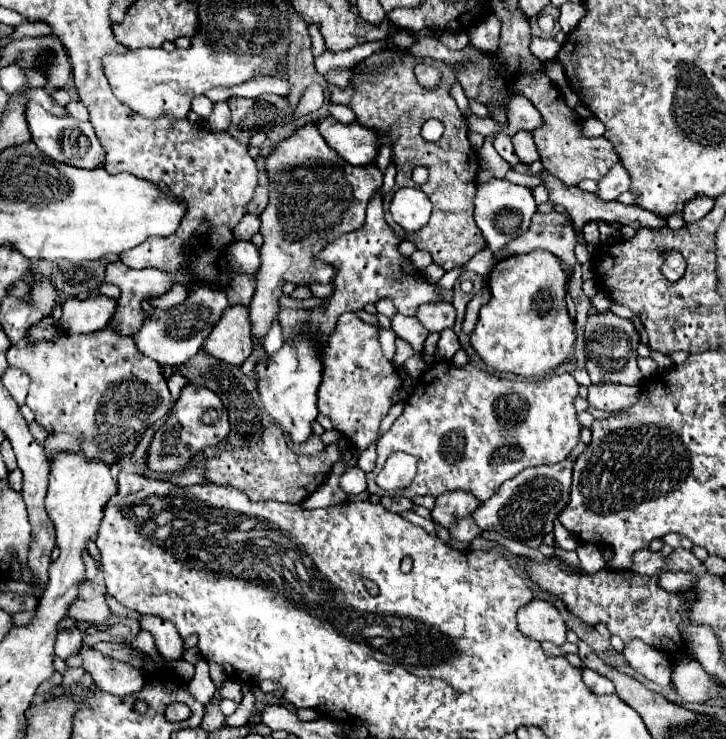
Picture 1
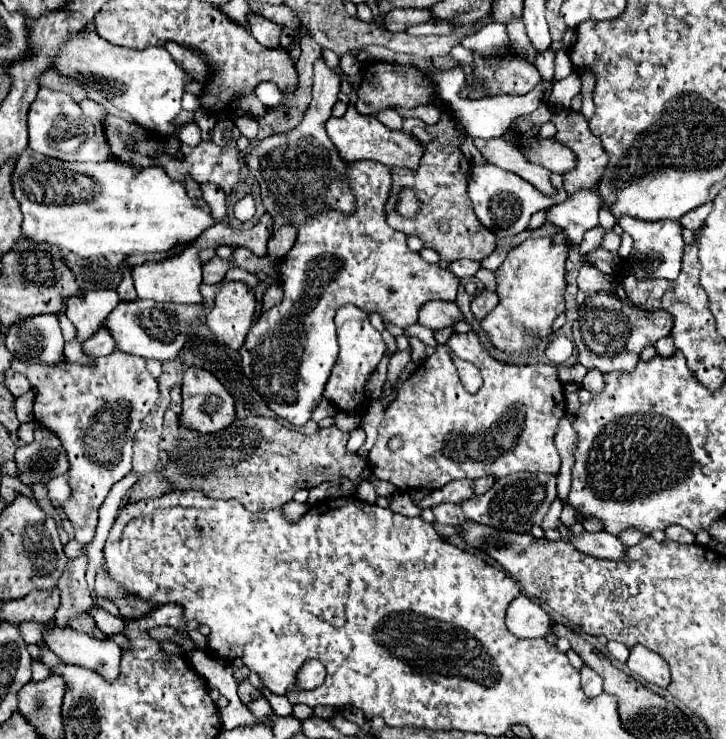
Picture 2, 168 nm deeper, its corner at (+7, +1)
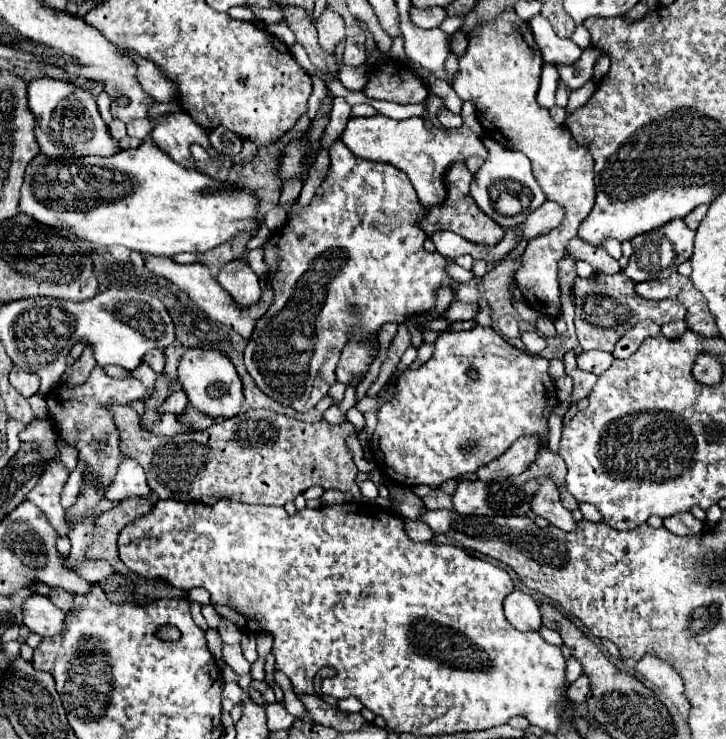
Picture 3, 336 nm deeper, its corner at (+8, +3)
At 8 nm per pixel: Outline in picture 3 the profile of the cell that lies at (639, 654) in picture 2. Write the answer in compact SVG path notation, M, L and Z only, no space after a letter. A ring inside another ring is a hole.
M646 653L634 667L642 677L646 677L650 683L654 683L664 695L668 695L672 699L674 705L678 705L678 711L688 717L688 709L690 703L684 697L684 685L680 675L676 673L676 669L672 665L668 665L664 659L654 657L650 653Z

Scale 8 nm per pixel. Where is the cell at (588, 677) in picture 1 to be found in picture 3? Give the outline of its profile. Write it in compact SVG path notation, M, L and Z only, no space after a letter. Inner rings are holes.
M580 675L568 689L568 697L574 701L574 703L584 703L586 697L590 693L590 677L588 675Z

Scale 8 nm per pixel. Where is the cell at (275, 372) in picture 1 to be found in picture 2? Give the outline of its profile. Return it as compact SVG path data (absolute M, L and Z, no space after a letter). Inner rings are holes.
M355 161L355 163L347 163L347 183L351 183L351 191L355 195L355 211L351 215L343 215L341 211L333 211L333 209L323 209L319 215L313 215L311 219L307 219L307 223L303 223L303 227L299 229L299 235L297 235L297 241L293 245L293 249L279 261L279 271L281 271L281 287L285 291L285 297L283 301L269 309L267 313L263 313L249 329L247 333L247 339L245 339L245 345L239 349L241 353L241 359L243 359L243 373L247 375L247 379L251 381L253 389L257 393L261 393L261 397L265 399L265 403L269 405L271 411L275 411L275 415L287 419L289 423L293 425L305 425L309 419L311 419L311 413L315 411L315 407L319 405L319 401L323 399L323 391L325 391L325 383L331 375L331 369L335 365L335 359L337 359L337 335L335 335L335 323L333 323L333 317L335 317L335 311L341 307L341 305L347 305L347 303L355 303L357 307L367 307L367 313L379 313L385 321L397 325L397 327L409 327L413 323L417 323L417 317L419 317L419 309L421 305L429 303L429 301L455 301L455 295L457 295L457 287L459 287L459 277L447 269L441 269L437 264L427 263L421 259L419 253L413 253L409 247L407 247L407 235L391 229L387 225L387 217L385 217L385 203L389 199L389 191L391 191L391 169L383 163L375 163L375 161Z

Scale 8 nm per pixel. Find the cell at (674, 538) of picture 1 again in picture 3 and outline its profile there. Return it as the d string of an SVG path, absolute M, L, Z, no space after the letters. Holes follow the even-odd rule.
M692 513L668 517L664 521L664 527L670 529L674 535L680 535L680 537L692 537L692 535L700 535L704 531L704 523L698 521Z

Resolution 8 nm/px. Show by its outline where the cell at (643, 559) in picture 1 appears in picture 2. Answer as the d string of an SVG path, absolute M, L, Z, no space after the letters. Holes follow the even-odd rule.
M559 525L557 531L561 533L563 539L571 541L579 551L593 555L593 557L603 557L603 559L623 559L625 555L625 547L621 545L621 541L615 535L607 535L605 531L599 533L587 533L583 531L579 537L573 537L571 527L567 525Z

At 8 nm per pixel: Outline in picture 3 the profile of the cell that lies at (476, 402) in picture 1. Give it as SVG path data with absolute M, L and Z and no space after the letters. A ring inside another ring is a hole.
M476 325L470 331L440 333L434 343L432 357L418 369L404 371L396 379L398 393L394 401L388 401L378 411L378 425L374 435L378 459L382 459L384 467L394 471L406 487L438 487L440 483L458 475L476 473L480 467L500 457L520 437L538 435L542 441L540 451L546 449L548 417L558 405L554 395L554 381L548 375L548 365L548 359L518 351L508 345L506 339L500 337L492 327ZM470 367L478 371L478 381L468 381L466 371Z

